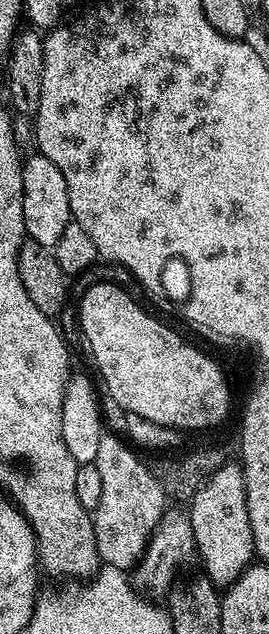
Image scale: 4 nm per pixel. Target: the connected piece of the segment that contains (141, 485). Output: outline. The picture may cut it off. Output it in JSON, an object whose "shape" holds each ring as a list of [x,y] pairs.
{"shape":[[[104,432],[99,441],[94,465],[102,476],[102,500],[94,512],[96,543],[101,563],[128,572],[135,567],[156,525],[166,513],[166,495],[160,481],[152,475],[152,467],[123,438]]]}

